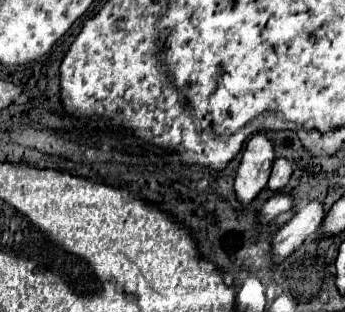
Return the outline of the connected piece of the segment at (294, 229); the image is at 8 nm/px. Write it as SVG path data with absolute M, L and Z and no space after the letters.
M311 200L305 208L297 210L273 238L273 260L283 260L285 256L293 254L305 240L315 238L325 220L325 214L327 210L319 200Z

